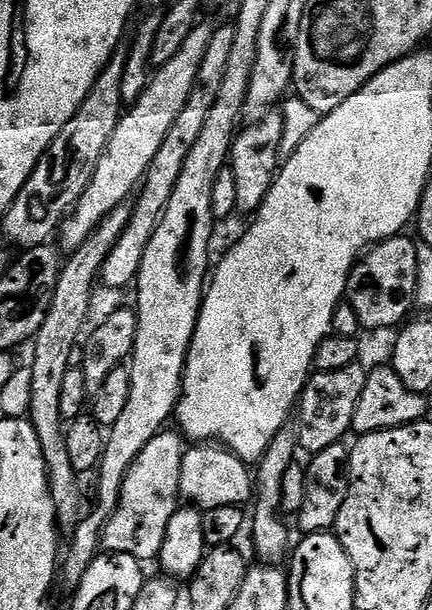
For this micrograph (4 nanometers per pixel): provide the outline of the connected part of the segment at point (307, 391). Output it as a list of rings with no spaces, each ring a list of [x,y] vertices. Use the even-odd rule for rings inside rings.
[[[357,363],[350,367],[338,367],[338,371],[313,372],[304,384],[298,402],[298,445],[305,454],[311,455],[318,451],[326,451],[326,447],[339,445],[344,436],[352,433],[354,410],[358,407],[358,398],[366,387],[368,369]]]

